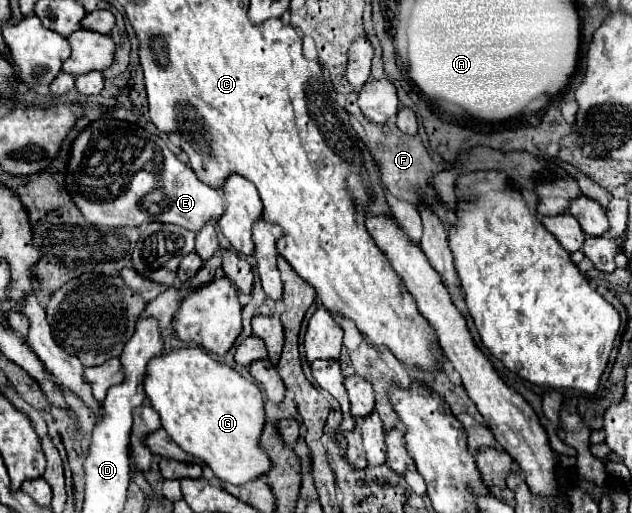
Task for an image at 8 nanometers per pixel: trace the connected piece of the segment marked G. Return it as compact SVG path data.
M180 347L162 351L148 363L144 377L144 391L150 405L162 419L162 427L186 453L204 461L218 479L234 485L242 485L254 477L260 477L270 469L270 461L264 451L258 449L260 433L264 429L264 401L256 383L244 379L230 365L214 361L202 347Z

